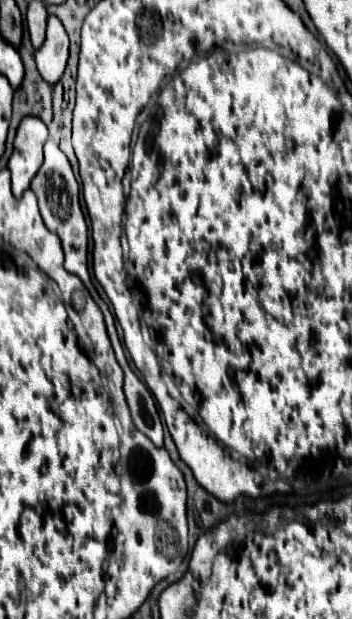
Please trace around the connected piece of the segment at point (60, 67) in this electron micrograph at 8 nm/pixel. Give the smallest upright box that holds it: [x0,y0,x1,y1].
[35,16,69,84]

